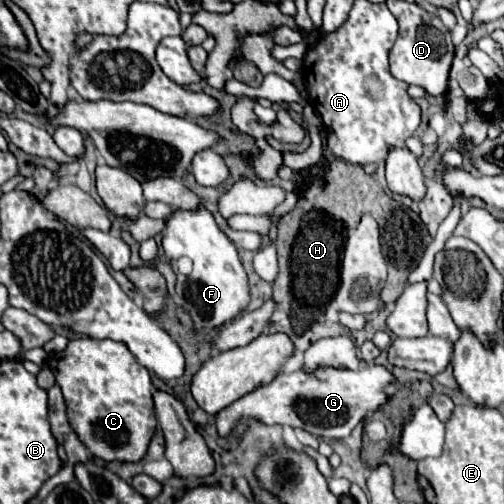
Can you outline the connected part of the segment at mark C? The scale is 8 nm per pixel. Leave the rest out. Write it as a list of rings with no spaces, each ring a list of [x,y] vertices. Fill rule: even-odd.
[[[75,338],[69,340],[67,348],[49,360],[57,376],[57,384],[63,390],[67,402],[67,416],[75,432],[81,436],[81,442],[87,446],[91,456],[103,458],[107,462],[137,462],[145,456],[151,440],[151,378],[149,370],[141,366],[135,356],[121,342],[113,340],[95,340],[95,338]]]

